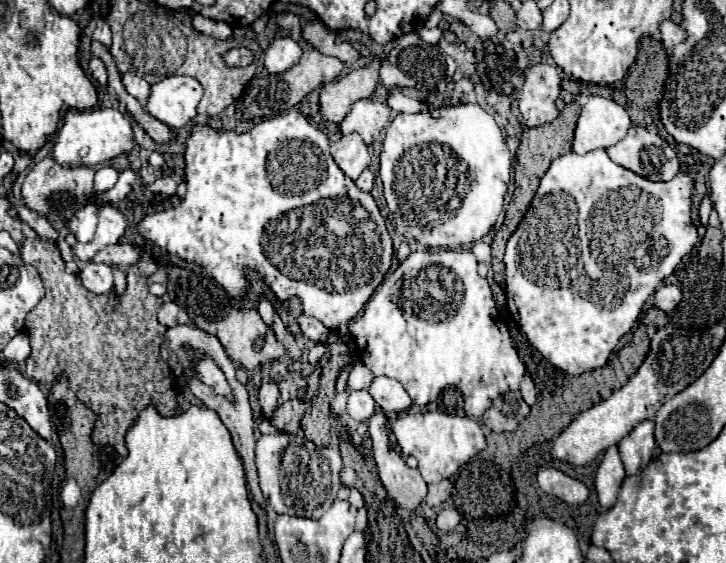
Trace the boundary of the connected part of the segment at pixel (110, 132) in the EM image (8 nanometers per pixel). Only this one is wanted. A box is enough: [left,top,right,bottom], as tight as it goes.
[52,108,132,168]

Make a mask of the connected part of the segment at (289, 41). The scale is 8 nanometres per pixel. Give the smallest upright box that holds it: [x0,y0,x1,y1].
[264,36,302,74]

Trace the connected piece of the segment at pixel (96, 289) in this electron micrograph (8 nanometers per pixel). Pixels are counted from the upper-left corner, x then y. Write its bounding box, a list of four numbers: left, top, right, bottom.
[78,262,114,294]

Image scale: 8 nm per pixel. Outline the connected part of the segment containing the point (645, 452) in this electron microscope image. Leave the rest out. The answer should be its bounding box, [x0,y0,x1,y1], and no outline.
[618,420,656,474]

